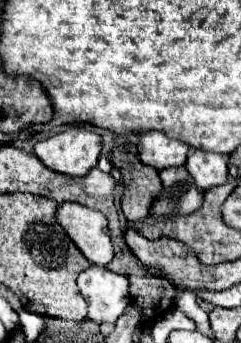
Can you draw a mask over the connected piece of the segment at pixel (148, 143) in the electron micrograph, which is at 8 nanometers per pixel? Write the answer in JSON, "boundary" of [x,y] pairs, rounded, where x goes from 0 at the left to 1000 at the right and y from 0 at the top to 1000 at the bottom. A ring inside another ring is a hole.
{"boundary":[[[610,382],[585,394],[577,411],[577,464],[602,481],[643,487],[651,499],[693,487],[751,487],[768,481],[784,446],[784,423],[701,405],[660,382]]]}

